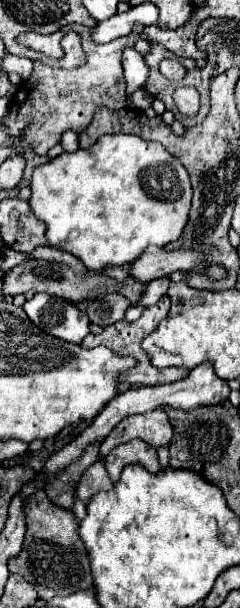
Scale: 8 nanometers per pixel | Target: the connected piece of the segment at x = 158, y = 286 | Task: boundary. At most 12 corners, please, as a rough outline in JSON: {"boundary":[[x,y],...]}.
{"boundary":[[169,277],[151,281],[138,305],[149,307],[167,293]]}

